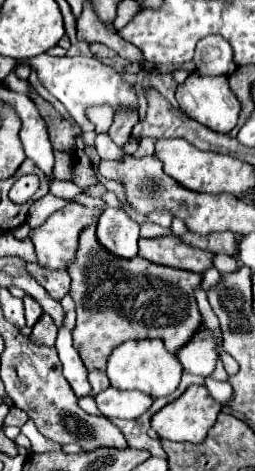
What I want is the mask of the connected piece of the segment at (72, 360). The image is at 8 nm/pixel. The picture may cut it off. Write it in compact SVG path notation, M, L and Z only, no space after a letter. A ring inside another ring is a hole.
M71 311L65 315L65 321L59 327L55 349L59 353L59 359L63 363L63 375L69 381L71 389L75 391L77 397L85 397L85 395L91 395L91 385L87 379L87 369L85 369L79 353L73 347L73 339L71 339L73 327L75 327L75 313Z

